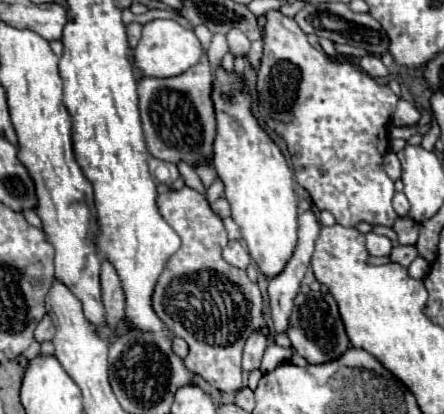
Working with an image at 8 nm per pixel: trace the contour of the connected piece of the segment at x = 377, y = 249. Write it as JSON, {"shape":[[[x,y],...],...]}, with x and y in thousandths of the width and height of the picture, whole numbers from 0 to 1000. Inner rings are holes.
{"shape":[[[845,560],[827,565],[827,604],[836,618],[867,618],[881,609],[881,580],[872,570],[854,570]]]}

